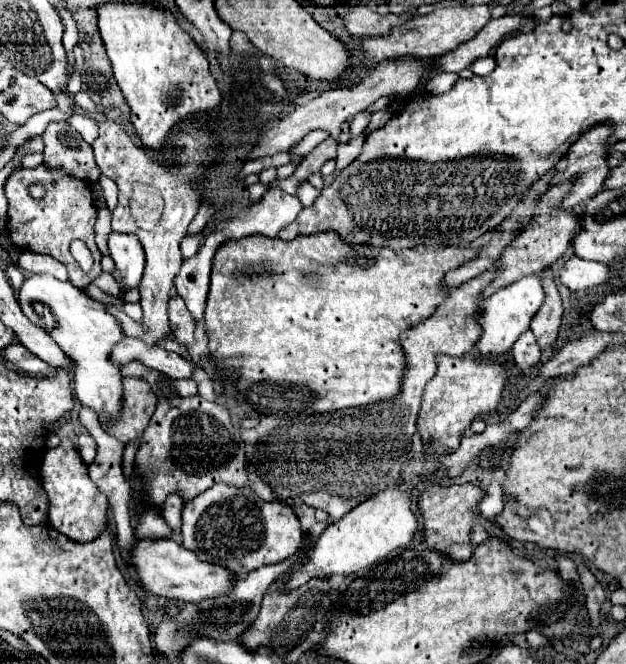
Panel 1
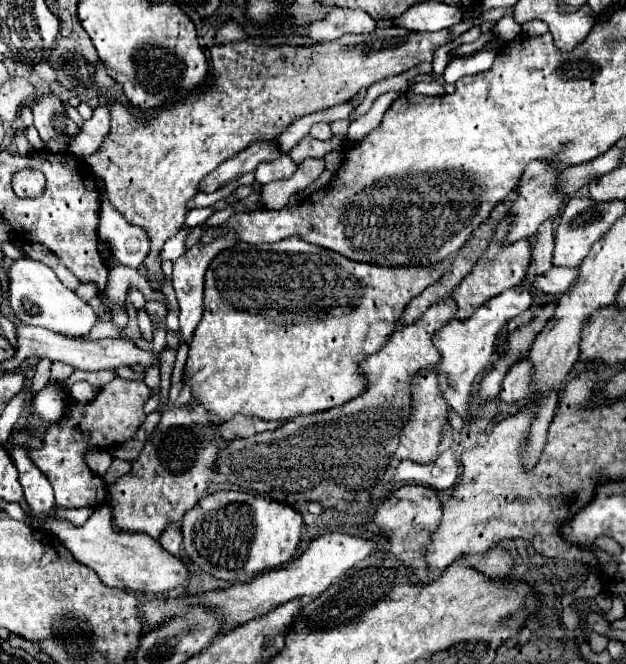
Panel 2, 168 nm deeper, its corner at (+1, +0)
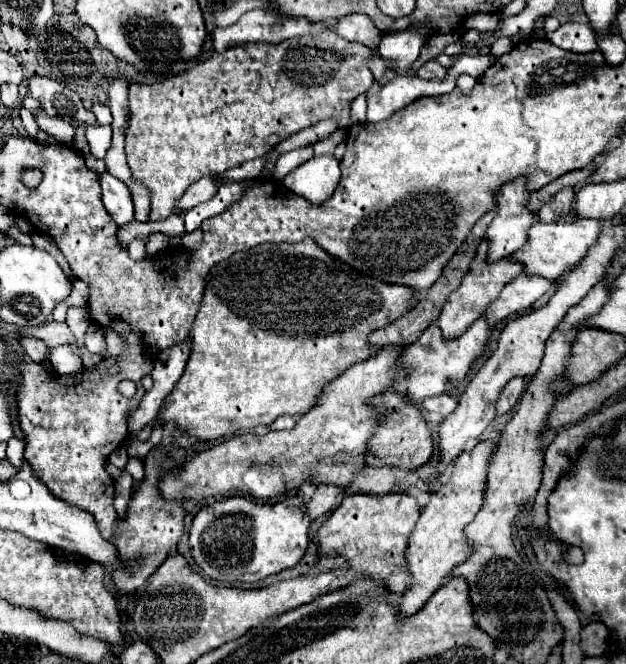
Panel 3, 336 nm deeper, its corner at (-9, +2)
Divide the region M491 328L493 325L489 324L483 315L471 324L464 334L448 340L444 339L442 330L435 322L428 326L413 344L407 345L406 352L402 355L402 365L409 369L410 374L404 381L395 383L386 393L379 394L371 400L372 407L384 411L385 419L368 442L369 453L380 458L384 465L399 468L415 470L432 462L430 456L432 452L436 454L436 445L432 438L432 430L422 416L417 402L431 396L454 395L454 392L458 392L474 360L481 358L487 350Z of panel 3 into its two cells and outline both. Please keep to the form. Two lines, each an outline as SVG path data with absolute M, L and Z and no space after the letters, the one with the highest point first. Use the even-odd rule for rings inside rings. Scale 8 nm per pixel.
M483 315L471 324L464 334L448 340L444 339L442 330L437 327L436 322L428 326L420 338L407 345L406 352L402 355L402 365L409 369L410 374L401 383L392 385L391 390L403 392L413 402L441 394L454 395L462 386L462 381L470 372L474 360L481 358L487 350L491 328L493 325L489 324Z
M388 389L386 393L372 398L371 405L383 410L385 419L368 442L369 453L380 458L384 465L399 468L415 470L432 462L433 459L430 456L432 452L436 454L436 445L432 438L432 430L422 416L422 410L417 402L409 400L403 392Z

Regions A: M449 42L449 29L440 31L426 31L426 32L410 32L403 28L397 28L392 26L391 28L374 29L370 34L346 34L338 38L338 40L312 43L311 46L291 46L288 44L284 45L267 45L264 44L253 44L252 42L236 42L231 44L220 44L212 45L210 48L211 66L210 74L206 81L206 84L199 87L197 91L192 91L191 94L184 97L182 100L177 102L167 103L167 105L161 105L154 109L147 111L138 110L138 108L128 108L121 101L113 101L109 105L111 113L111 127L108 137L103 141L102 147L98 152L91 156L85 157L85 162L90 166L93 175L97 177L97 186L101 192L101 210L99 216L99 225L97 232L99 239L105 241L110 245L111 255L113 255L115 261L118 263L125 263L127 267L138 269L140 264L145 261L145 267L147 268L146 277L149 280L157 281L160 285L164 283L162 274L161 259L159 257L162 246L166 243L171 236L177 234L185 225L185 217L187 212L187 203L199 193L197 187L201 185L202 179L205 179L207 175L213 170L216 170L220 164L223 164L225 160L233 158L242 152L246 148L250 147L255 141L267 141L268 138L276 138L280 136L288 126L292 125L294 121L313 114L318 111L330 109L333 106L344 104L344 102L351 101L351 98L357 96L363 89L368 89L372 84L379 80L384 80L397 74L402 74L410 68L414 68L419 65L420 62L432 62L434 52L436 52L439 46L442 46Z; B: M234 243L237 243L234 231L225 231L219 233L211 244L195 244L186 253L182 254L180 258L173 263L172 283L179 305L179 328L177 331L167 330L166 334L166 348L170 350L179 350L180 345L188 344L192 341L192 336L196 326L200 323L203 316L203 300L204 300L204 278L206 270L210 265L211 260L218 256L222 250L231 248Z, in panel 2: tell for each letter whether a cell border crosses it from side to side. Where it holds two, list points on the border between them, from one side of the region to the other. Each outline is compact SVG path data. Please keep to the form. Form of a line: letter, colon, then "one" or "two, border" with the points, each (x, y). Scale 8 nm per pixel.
A: two, border (98, 178), (102, 181), (106, 197), (121, 215), (149, 237), (150, 251), (145, 260)
B: one

